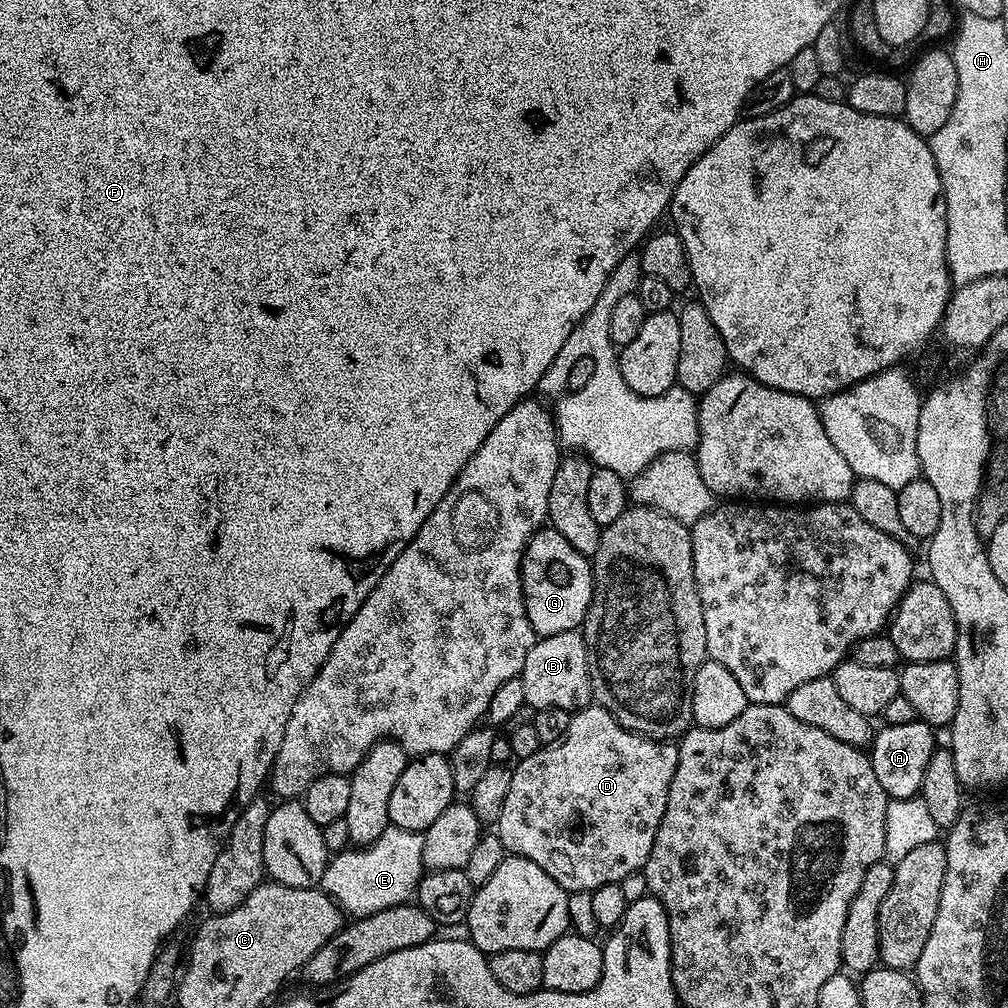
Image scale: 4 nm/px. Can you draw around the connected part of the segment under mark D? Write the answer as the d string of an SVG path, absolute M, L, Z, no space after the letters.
M602 707L581 708L572 712L570 726L559 744L542 746L538 754L512 768L510 791L495 831L502 838L505 853L530 858L569 894L620 884L627 876L637 875L650 858L677 766L675 743L650 740L626 730Z

